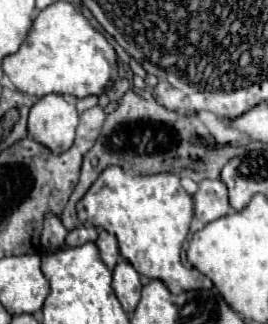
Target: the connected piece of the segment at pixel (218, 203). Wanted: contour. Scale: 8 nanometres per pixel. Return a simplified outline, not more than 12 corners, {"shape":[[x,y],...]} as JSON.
{"shape":[[205,178],[193,196],[195,218],[209,224],[229,212],[223,180]]}

